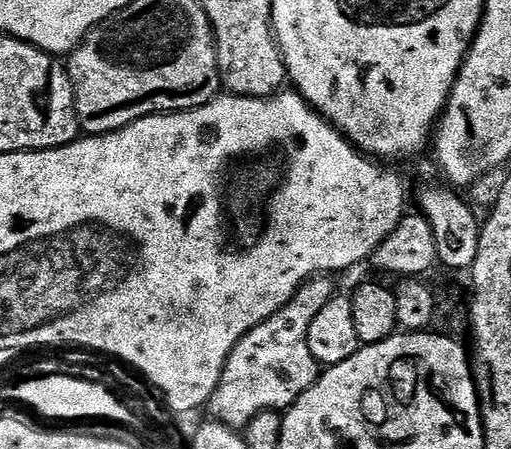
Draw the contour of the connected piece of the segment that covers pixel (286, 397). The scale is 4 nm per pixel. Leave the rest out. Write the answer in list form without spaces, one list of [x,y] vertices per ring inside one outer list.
[[[329,276],[310,278],[285,306],[275,312],[275,316],[251,328],[251,332],[235,344],[227,356],[215,392],[207,403],[208,417],[212,421],[232,426],[238,432],[244,431],[251,416],[259,416],[259,412],[268,410],[284,412],[295,404],[295,400],[299,400],[299,396],[303,396],[303,392],[307,392],[307,388],[316,384],[319,364],[315,356],[311,356],[307,336],[311,320],[319,316],[319,308],[335,296],[333,281]]]

